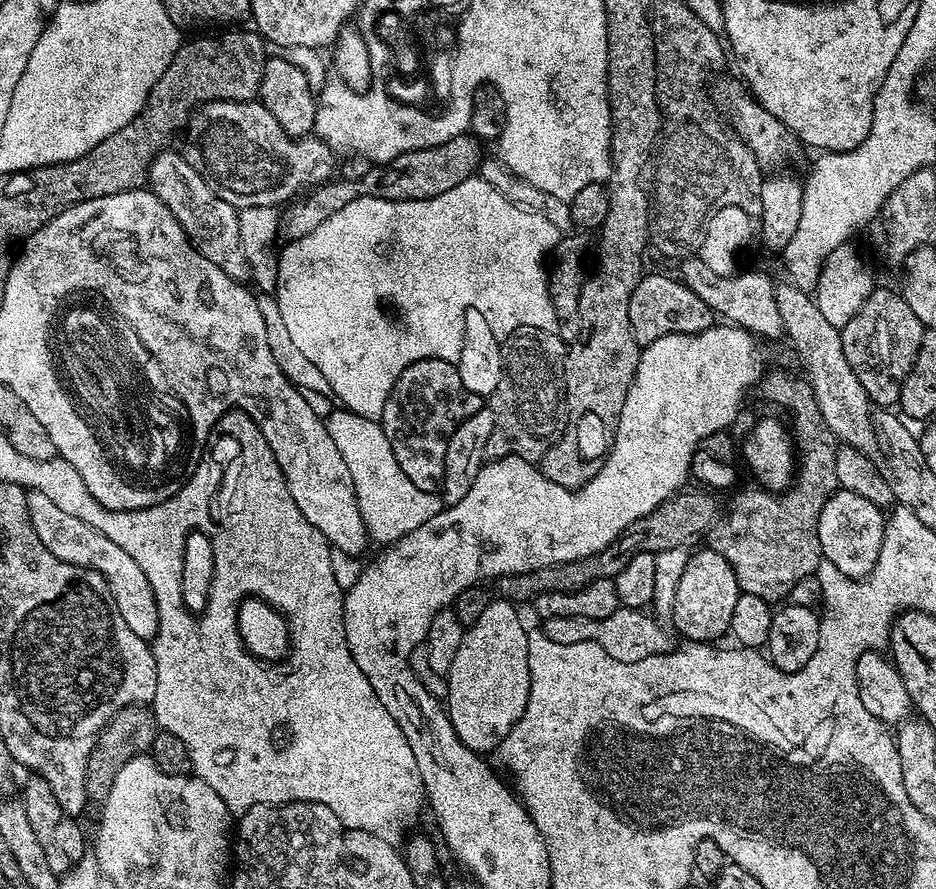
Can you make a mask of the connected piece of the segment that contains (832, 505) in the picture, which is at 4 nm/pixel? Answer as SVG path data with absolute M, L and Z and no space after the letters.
M835 491L822 506L821 517L818 518L818 542L823 559L834 562L834 566L838 566L838 570L842 570L842 574L846 574L851 580L864 579L871 574L878 562L885 523L886 516L881 505L866 502L862 494Z

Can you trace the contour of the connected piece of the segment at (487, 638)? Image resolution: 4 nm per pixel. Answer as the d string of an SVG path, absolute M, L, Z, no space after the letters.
M492 598L478 620L467 625L461 646L454 657L447 677L446 711L458 738L470 750L481 754L499 749L506 734L522 718L526 702L530 698L530 662L528 661L528 633L520 616L516 613L517 605L507 598Z

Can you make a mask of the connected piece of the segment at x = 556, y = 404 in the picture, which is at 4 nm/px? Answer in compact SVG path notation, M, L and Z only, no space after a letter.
M521 328L502 340L503 368L497 388L487 397L487 407L492 409L494 430L486 442L485 457L496 460L499 456L520 456L524 460L539 461L552 449L553 444L568 427L568 405L564 394L565 341L556 332L544 332L540 328Z

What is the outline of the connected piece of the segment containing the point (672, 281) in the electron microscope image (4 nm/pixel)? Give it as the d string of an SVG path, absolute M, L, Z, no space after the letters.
M641 275L630 294L630 330L641 346L672 334L698 334L714 323L714 309L706 306L706 302L702 302L682 280L672 276Z

